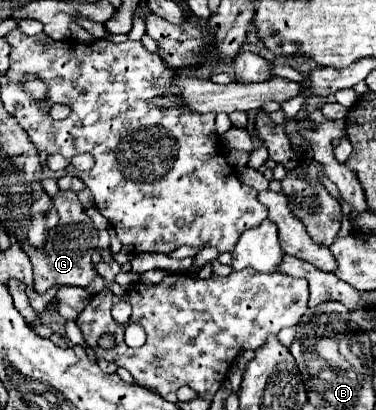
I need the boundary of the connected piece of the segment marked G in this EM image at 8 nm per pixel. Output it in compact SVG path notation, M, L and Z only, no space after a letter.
M58 192L54 198L54 208L60 214L60 222L56 228L48 232L48 240L42 250L30 246L28 242L22 242L24 252L32 260L34 266L34 288L36 292L44 294L52 286L80 286L86 288L94 276L96 268L90 262L92 252L98 244L98 230L94 228L92 220L82 212L82 204L78 202L78 196L74 192Z

